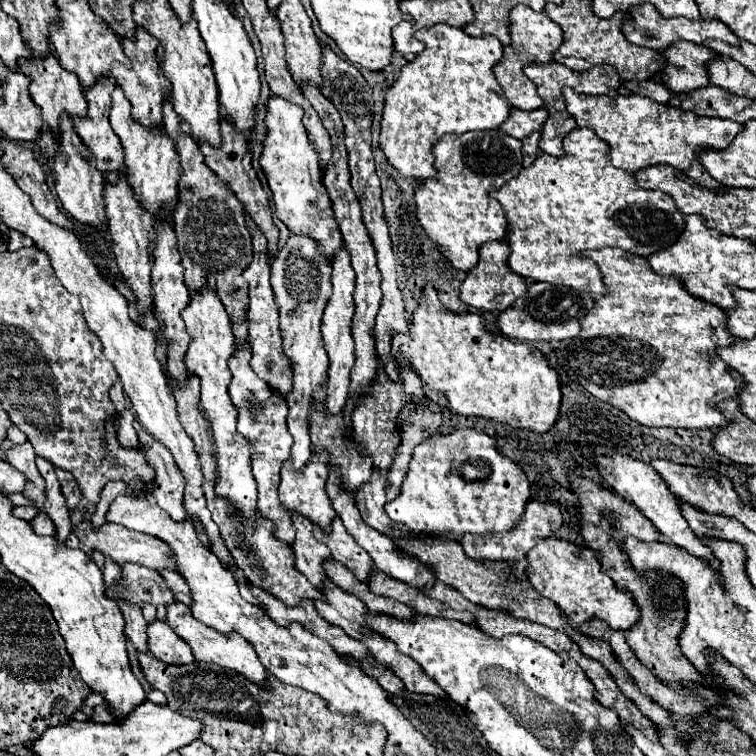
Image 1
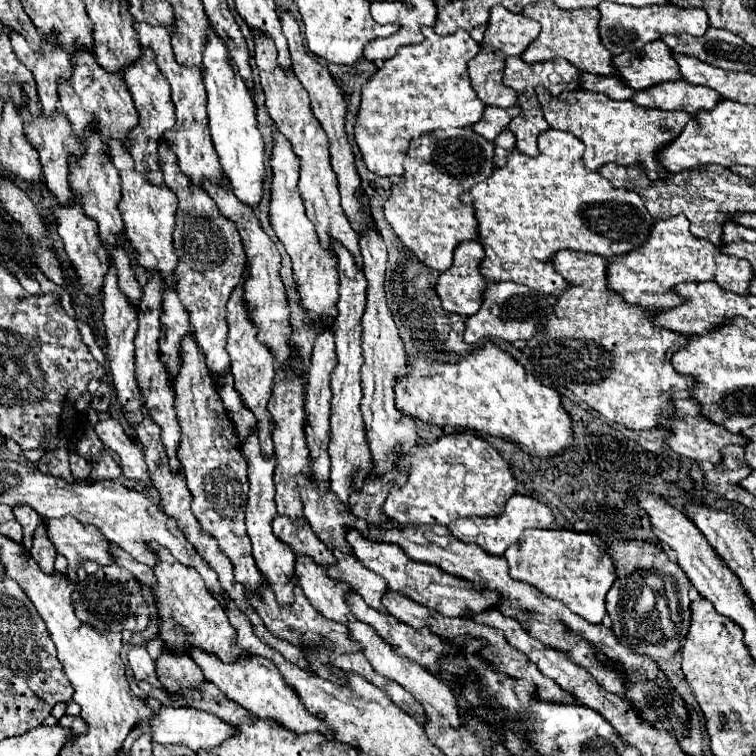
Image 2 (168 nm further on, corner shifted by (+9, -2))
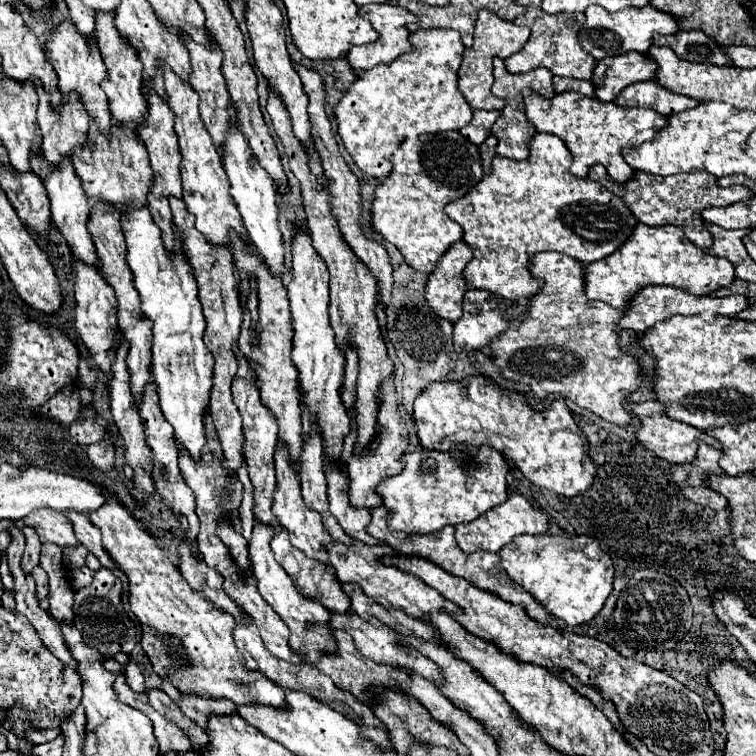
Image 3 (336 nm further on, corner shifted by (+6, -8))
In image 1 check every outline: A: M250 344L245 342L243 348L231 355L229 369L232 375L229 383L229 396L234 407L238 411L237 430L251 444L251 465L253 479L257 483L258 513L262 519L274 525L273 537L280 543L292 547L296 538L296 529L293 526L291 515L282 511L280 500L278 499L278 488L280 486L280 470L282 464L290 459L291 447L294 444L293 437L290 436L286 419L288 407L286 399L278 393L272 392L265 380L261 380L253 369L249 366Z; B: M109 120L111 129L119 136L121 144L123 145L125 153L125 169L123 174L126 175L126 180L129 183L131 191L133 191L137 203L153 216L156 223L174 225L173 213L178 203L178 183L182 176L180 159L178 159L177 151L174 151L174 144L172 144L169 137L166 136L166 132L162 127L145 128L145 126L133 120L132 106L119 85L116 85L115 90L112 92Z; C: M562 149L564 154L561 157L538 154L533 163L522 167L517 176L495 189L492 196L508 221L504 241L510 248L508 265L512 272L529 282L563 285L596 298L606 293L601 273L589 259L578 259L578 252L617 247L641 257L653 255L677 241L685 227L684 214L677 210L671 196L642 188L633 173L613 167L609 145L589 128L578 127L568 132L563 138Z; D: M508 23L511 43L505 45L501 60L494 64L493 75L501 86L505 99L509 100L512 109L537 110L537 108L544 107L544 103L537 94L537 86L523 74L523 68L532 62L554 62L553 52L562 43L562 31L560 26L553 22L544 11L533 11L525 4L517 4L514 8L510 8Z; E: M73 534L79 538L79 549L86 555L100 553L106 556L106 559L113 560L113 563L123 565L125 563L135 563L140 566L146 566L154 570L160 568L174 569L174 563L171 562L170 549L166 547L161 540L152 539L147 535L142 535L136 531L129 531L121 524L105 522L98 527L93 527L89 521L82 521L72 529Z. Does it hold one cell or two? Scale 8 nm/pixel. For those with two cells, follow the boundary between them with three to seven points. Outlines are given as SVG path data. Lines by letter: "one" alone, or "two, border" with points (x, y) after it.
A: one
B: one
C: one
D: one
E: one

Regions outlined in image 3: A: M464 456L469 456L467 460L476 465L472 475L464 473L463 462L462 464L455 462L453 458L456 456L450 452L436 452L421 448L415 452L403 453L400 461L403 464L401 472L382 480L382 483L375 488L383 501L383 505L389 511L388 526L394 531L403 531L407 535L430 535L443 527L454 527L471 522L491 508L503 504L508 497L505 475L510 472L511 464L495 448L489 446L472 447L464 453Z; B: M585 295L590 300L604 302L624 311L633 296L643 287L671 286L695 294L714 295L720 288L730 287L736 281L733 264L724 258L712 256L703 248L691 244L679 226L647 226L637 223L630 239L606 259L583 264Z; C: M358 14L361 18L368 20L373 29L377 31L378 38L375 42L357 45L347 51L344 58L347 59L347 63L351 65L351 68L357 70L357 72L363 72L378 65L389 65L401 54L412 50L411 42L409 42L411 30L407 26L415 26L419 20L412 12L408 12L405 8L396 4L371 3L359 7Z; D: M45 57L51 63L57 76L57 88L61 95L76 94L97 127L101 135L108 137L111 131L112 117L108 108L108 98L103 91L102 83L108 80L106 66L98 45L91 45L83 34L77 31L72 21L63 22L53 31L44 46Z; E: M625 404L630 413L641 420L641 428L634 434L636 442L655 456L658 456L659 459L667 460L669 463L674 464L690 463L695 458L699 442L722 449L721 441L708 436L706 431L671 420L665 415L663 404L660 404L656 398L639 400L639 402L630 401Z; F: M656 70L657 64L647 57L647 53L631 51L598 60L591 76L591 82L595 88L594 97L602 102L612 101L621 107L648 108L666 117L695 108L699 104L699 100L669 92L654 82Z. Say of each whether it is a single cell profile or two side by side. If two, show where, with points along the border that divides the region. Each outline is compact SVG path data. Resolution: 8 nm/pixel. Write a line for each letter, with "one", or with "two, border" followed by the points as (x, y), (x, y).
A: one
B: one
C: one
D: one
E: one
F: two, border (653, 80), (641, 80), (627, 85), (612, 101)

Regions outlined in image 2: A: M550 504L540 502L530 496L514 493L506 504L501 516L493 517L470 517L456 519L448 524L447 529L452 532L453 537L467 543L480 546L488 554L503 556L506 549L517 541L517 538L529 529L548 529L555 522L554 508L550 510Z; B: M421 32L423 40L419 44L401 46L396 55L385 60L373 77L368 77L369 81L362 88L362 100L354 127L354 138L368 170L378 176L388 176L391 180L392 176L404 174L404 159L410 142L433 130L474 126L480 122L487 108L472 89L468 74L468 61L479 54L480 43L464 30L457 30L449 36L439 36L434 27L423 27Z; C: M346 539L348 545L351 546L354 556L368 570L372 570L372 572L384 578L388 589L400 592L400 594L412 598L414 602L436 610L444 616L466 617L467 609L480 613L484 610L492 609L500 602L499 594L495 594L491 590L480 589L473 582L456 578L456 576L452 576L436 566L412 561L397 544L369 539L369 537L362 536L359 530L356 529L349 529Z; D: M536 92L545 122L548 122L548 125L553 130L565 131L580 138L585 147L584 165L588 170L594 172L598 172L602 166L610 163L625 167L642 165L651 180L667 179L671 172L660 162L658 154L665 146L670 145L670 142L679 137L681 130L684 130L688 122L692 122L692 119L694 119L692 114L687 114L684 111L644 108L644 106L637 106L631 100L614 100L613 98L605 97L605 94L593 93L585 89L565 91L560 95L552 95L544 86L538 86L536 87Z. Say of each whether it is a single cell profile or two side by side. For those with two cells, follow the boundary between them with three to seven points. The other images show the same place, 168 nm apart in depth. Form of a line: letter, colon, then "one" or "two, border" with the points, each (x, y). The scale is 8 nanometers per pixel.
A: one
B: one
C: one
D: one

